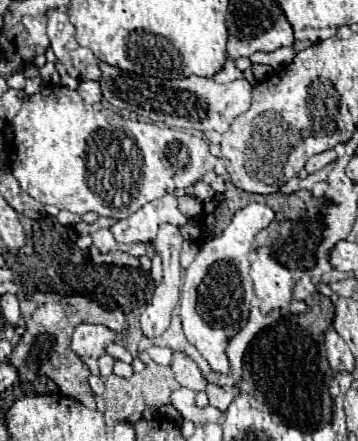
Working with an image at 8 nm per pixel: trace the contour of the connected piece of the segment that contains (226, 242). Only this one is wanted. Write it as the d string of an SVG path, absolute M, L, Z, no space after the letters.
M248 204L238 210L222 232L222 236L206 240L196 254L194 262L184 274L184 288L180 298L180 318L186 340L196 346L202 358L210 364L216 374L230 374L230 362L226 346L248 322L252 304L252 280L248 254L252 252L254 236L274 220L274 212L264 204Z

